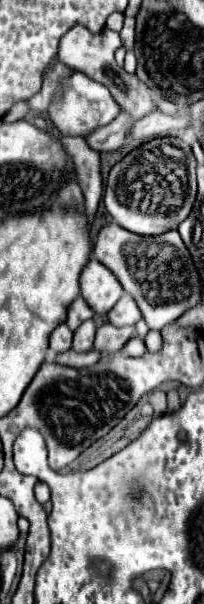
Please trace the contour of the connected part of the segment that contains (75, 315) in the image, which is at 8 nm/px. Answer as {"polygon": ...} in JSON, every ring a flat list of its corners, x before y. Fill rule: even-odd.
{"polygon":[[79,296,75,302,69,304,67,308,67,320,65,324,71,328,71,330,77,330,85,320,93,318,93,310,87,306,87,302]]}

